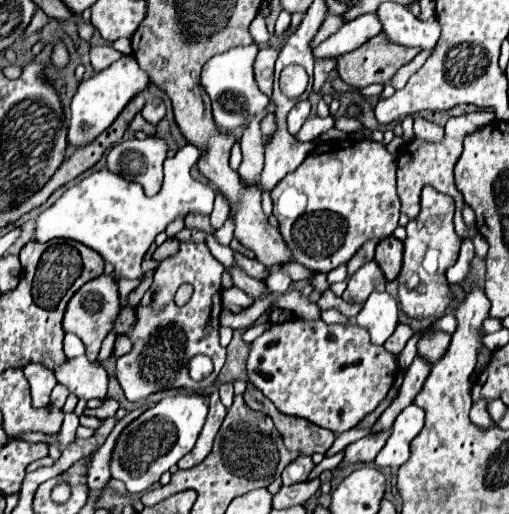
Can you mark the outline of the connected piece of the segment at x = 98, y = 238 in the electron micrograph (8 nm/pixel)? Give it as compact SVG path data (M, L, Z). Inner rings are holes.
M187 144L177 150L173 158L165 160L165 180L155 196L147 196L145 190L123 176L115 176L107 168L89 174L79 184L71 186L53 206L49 206L37 220L35 240L49 242L53 238L77 240L87 244L111 262L115 268L115 280L119 278L141 278L141 260L155 236L167 228L177 218L187 214L211 214L215 190L201 184L191 176L191 166L199 160L199 148Z

